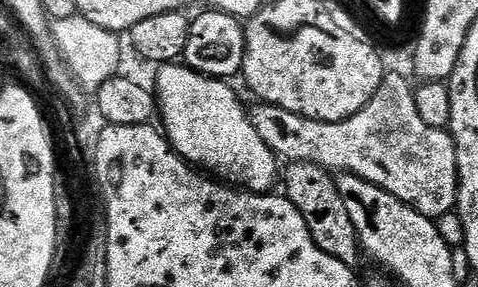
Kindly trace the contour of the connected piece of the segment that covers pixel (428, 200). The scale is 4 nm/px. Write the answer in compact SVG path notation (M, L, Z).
M386 73L375 96L371 96L371 100L364 108L355 116L338 122L311 120L268 104L261 104L258 107L257 111L252 111L251 118L259 127L261 138L267 148L273 150L278 159L289 162L314 162L330 172L357 174L363 180L383 188L391 196L403 200L403 204L414 206L423 216L434 220L455 210L459 180L457 145L448 129L431 128L423 121L423 116L419 116L415 108L414 87L409 87L409 82L403 75Z

